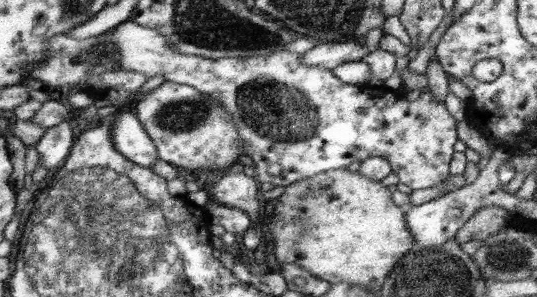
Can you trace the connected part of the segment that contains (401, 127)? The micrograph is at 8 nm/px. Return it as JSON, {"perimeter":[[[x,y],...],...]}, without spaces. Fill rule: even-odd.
{"perimeter":[[[127,20],[112,29],[110,31],[110,41],[116,46],[121,71],[140,72],[145,75],[145,78],[153,78],[153,76],[163,74],[165,81],[193,86],[193,88],[199,89],[202,93],[215,99],[216,103],[221,105],[229,113],[233,122],[235,122],[237,134],[240,135],[240,139],[246,146],[245,159],[253,164],[255,176],[260,183],[271,182],[275,186],[281,185],[287,187],[302,178],[309,178],[325,171],[339,170],[340,168],[345,169],[350,164],[353,164],[353,162],[363,162],[363,160],[370,157],[381,157],[388,160],[392,166],[392,173],[398,176],[399,182],[401,182],[401,184],[407,184],[412,190],[433,188],[436,186],[442,187],[445,180],[451,176],[452,156],[455,154],[453,146],[455,146],[455,142],[459,140],[457,138],[458,122],[455,121],[452,113],[447,111],[444,101],[436,100],[427,90],[424,90],[417,100],[409,102],[401,90],[387,89],[385,86],[372,87],[369,84],[358,86],[345,84],[343,80],[339,80],[336,77],[335,72],[332,70],[321,68],[320,66],[307,66],[306,64],[302,64],[302,54],[291,53],[285,49],[267,56],[221,57],[215,60],[209,57],[190,55],[189,53],[182,53],[174,49],[166,41],[166,38],[160,32],[157,32],[157,29],[145,28],[144,25],[137,24],[136,21]],[[271,164],[279,164],[279,166],[281,166],[281,173],[279,175],[275,176],[269,173]]]}

